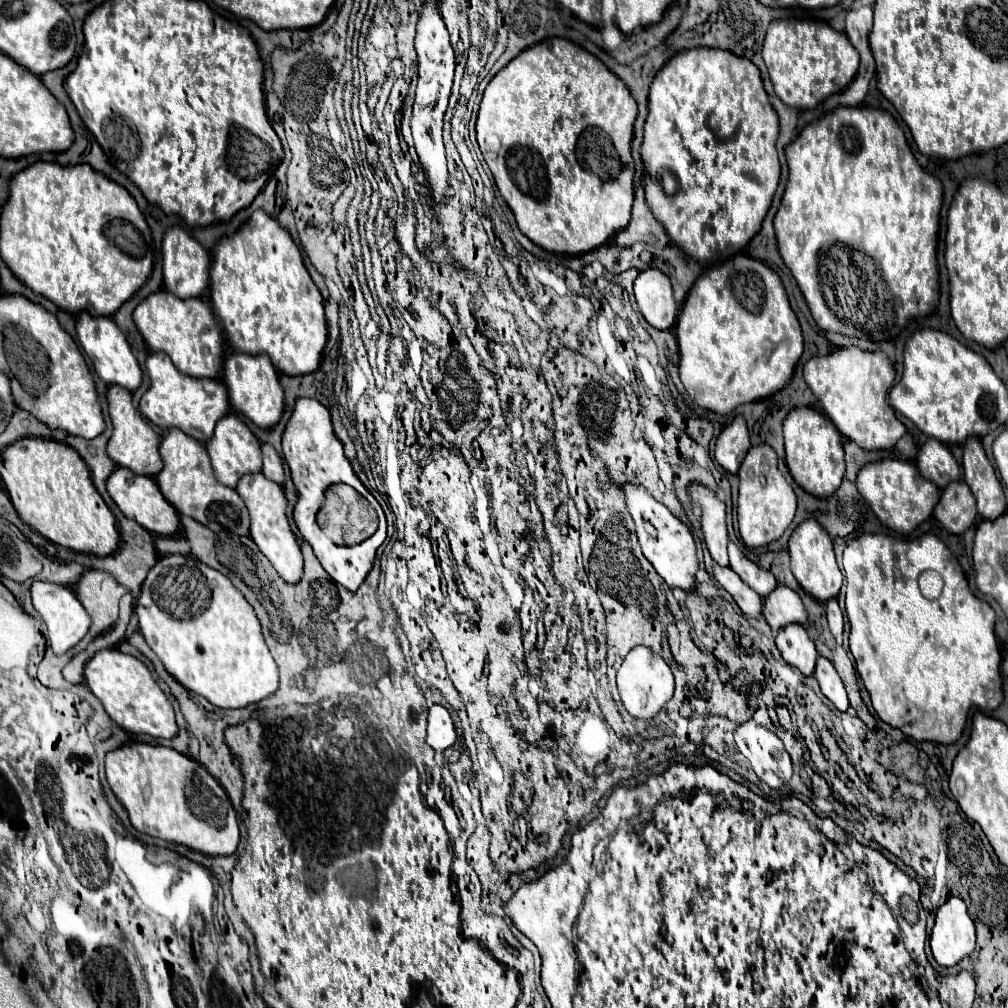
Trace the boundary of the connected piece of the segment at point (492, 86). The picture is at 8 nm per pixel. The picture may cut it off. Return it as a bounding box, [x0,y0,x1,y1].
[476,38,636,256]

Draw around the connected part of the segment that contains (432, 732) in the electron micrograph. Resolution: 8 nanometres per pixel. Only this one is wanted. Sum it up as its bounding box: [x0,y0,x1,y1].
[426,704,456,752]

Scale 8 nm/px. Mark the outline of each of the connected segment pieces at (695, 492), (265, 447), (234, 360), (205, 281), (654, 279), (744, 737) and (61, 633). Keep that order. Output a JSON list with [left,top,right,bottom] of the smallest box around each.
[[690,484,728,566],[262,444,284,484],[222,352,284,428],[164,226,210,298],[634,268,678,330],[734,720,790,788],[32,580,90,654]]

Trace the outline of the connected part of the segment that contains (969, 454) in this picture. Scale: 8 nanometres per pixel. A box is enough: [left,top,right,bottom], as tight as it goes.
[962,438,1006,520]

